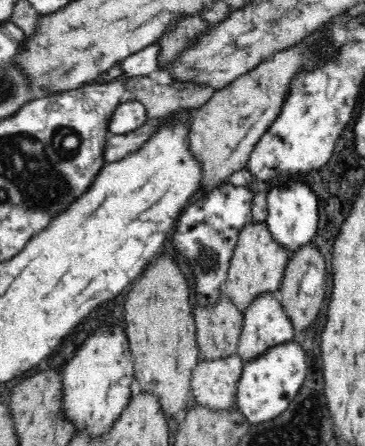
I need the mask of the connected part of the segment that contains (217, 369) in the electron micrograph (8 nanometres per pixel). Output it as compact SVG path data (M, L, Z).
M237 351L211 360L201 357L190 380L191 393L197 403L214 410L232 407L230 399L237 393L242 368L242 356Z

